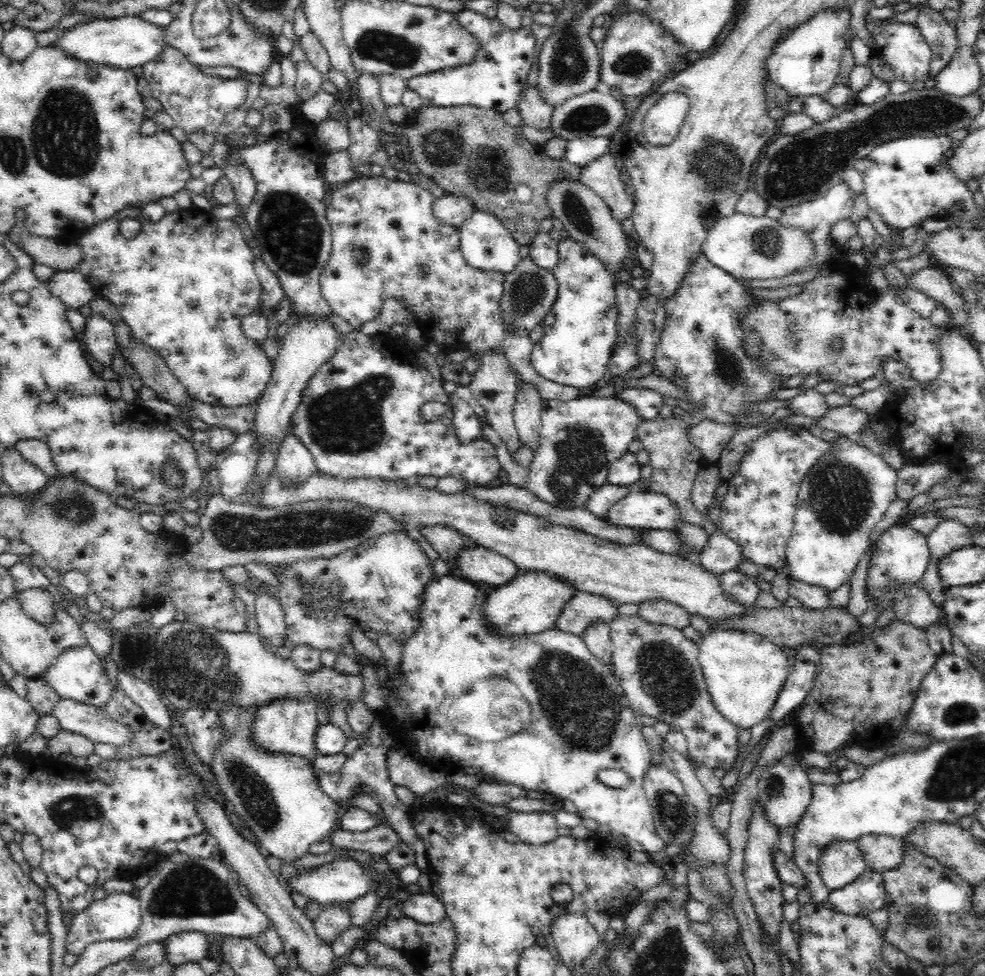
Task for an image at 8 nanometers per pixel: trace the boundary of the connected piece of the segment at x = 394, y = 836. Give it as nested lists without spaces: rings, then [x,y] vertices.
[[[380,825],[366,832],[350,832],[342,828],[327,837],[333,847],[367,852],[378,859],[391,852],[400,842],[398,833],[390,825]]]

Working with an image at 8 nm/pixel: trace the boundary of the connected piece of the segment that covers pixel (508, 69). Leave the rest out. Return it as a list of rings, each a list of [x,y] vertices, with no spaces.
[[[466,8],[460,11],[456,20],[470,35],[476,36],[479,48],[474,60],[468,64],[412,76],[405,81],[407,89],[418,94],[423,106],[434,108],[469,105],[502,114],[517,108],[520,104],[520,93],[528,87],[526,80],[534,60],[536,37],[530,31],[530,26],[520,26],[518,30],[512,30],[496,17],[487,18]]]

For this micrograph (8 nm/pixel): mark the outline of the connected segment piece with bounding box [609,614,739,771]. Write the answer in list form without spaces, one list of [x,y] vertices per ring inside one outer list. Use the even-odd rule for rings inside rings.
[[[638,614],[620,615],[609,624],[609,627],[613,647],[613,672],[623,687],[631,710],[637,716],[650,715],[662,720],[670,729],[680,731],[687,739],[689,753],[686,757],[689,760],[697,760],[711,769],[731,770],[732,760],[739,750],[736,746],[738,729],[735,724],[731,724],[727,718],[721,716],[707,693],[698,662],[699,646],[687,640],[679,628],[652,625]]]

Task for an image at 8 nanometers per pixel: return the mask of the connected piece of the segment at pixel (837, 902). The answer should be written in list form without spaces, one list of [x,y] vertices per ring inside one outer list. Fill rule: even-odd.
[[[867,867],[862,876],[859,876],[854,882],[847,884],[840,890],[832,891],[829,894],[827,904],[832,905],[837,912],[848,915],[867,915],[873,910],[885,908],[885,886],[881,878],[881,872]]]

